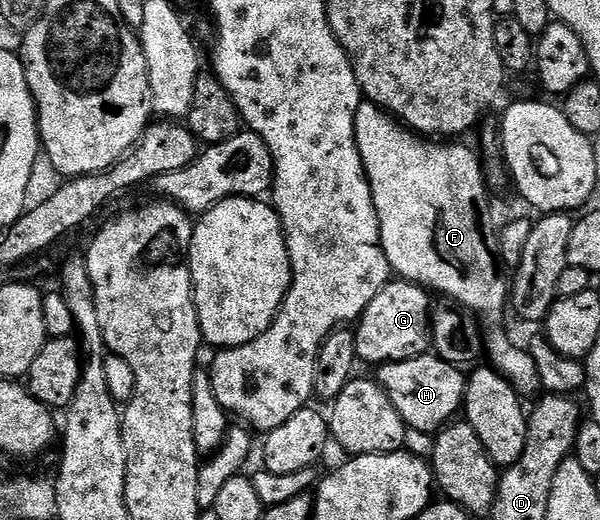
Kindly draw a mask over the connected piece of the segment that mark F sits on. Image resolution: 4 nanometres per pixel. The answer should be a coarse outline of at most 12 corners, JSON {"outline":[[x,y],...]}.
{"outline":[[371,102],[354,134],[393,273],[477,312],[520,397],[500,325],[510,280],[481,157]]}

